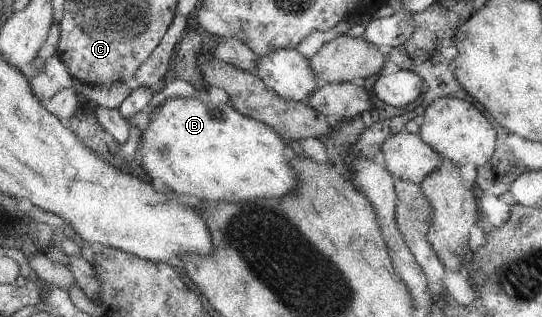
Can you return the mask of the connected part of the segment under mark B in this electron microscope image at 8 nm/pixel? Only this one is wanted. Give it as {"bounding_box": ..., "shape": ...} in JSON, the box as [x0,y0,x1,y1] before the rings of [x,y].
{"bounding_box":[137,97,296,203],"shape":[[[173,97],[168,98],[163,104],[155,107],[150,112],[150,121],[147,128],[142,131],[140,136],[139,147],[137,150],[137,160],[144,171],[149,175],[151,179],[161,179],[172,189],[175,194],[186,195],[190,200],[206,201],[210,203],[228,202],[228,201],[252,201],[252,199],[262,199],[262,197],[282,197],[284,193],[292,191],[294,185],[296,185],[296,173],[290,169],[288,165],[288,157],[290,157],[290,149],[286,145],[286,141],[282,135],[280,135],[275,129],[272,129],[269,125],[255,120],[251,117],[246,117],[246,114],[241,114],[230,103],[212,105],[210,102],[204,103],[192,97]]]}

